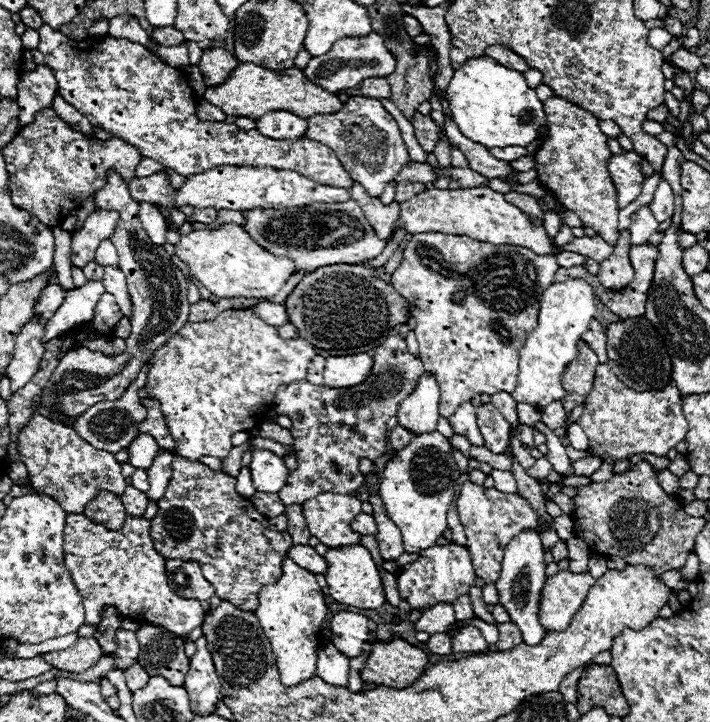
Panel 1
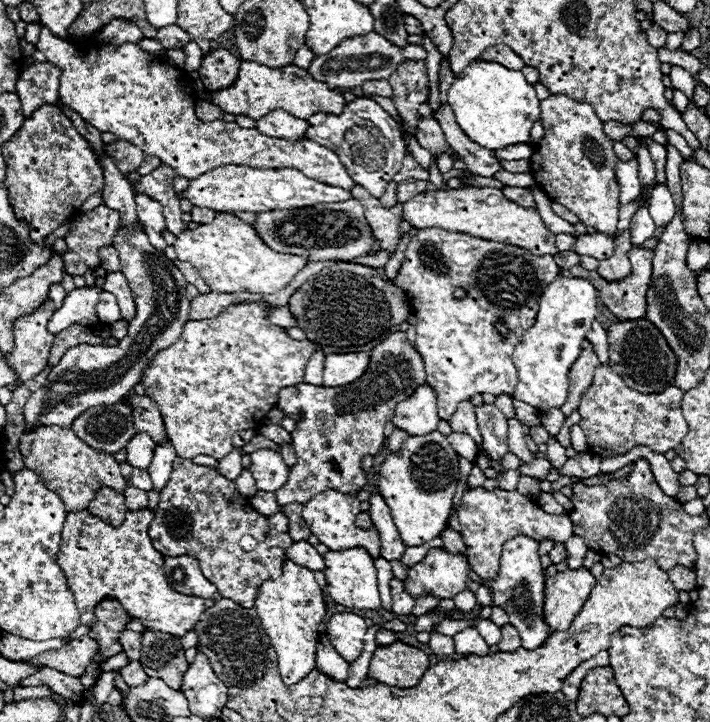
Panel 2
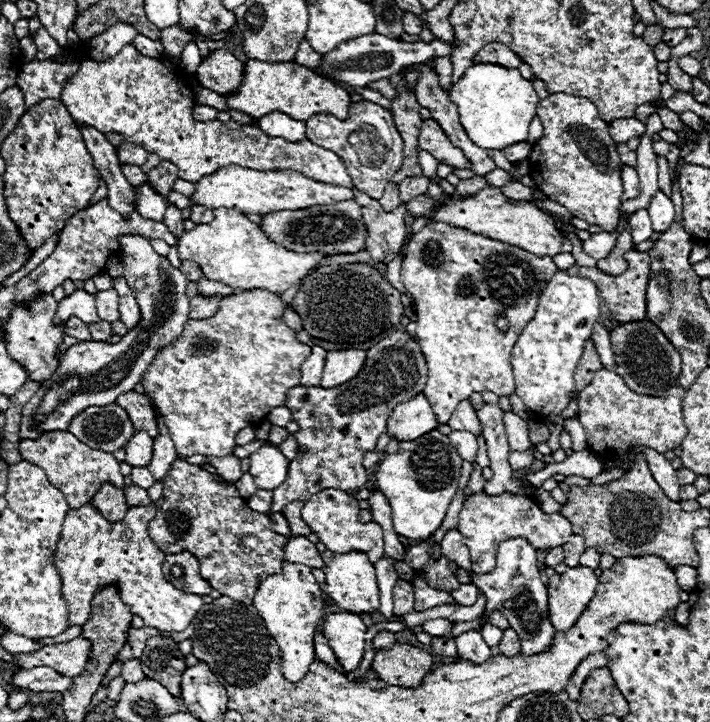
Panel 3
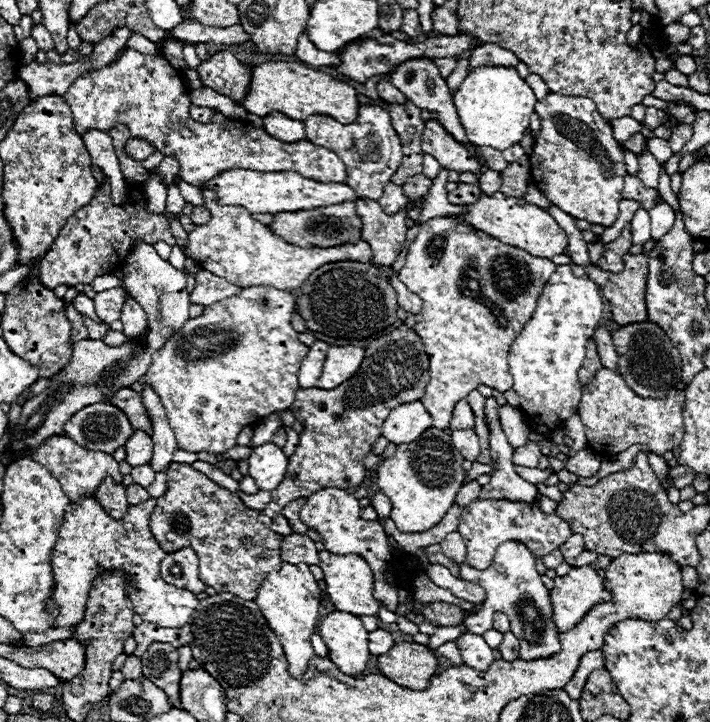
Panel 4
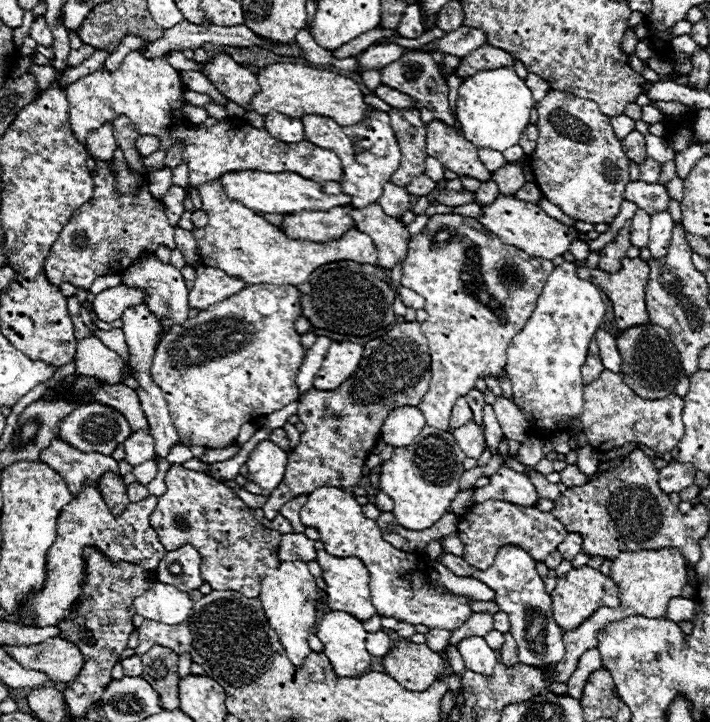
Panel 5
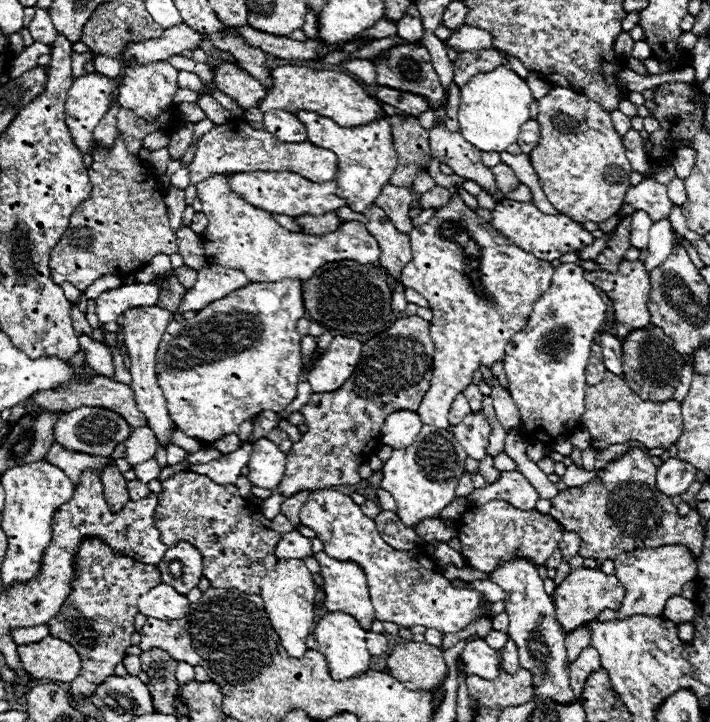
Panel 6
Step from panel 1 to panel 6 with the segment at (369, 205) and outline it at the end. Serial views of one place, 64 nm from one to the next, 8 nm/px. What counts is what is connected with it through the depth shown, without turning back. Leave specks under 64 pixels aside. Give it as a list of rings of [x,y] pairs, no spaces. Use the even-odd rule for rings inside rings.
[[[372,204],[368,210],[356,214],[352,212],[348,206],[338,210],[338,218],[348,222],[348,220],[356,220],[360,222],[370,234],[376,236],[376,242],[380,246],[380,266],[386,268],[394,278],[400,278],[400,270],[404,268],[404,264],[408,264],[412,260],[410,254],[410,236],[400,232],[392,220],[376,206]]]

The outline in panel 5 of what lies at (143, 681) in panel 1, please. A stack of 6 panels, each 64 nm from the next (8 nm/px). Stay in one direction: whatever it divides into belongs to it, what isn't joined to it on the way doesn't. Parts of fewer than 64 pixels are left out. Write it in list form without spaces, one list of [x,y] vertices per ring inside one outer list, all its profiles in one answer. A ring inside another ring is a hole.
[[[130,656],[126,660],[122,660],[122,668],[126,676],[140,676],[142,674],[142,662],[138,656]]]

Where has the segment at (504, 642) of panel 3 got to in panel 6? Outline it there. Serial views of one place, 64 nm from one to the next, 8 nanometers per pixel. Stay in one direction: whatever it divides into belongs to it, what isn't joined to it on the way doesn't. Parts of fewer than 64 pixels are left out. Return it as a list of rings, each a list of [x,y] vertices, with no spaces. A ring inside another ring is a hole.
[[[508,638],[508,642],[506,642],[506,646],[502,648],[500,656],[502,656],[502,668],[504,668],[506,672],[514,674],[514,672],[520,668],[520,662],[518,662],[518,648],[516,648],[516,644],[514,644],[512,638]]]

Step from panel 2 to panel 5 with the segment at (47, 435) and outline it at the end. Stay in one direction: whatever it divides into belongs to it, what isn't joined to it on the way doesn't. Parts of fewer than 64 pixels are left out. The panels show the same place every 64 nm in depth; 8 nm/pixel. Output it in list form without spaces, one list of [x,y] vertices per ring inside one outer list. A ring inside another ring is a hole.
[[[54,438],[48,448],[40,452],[40,462],[52,466],[60,476],[64,476],[68,490],[76,496],[84,482],[98,482],[108,470],[118,474],[118,462],[112,456],[100,452],[80,452],[68,442]]]

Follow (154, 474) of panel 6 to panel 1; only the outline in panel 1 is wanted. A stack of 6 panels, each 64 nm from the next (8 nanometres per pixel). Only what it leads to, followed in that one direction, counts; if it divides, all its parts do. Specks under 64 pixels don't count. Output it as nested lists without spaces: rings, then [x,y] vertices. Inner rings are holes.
[[[136,470],[136,472],[130,476],[130,486],[136,486],[136,490],[146,492],[146,490],[150,488],[150,482],[148,482],[148,474],[146,474],[146,470]]]

